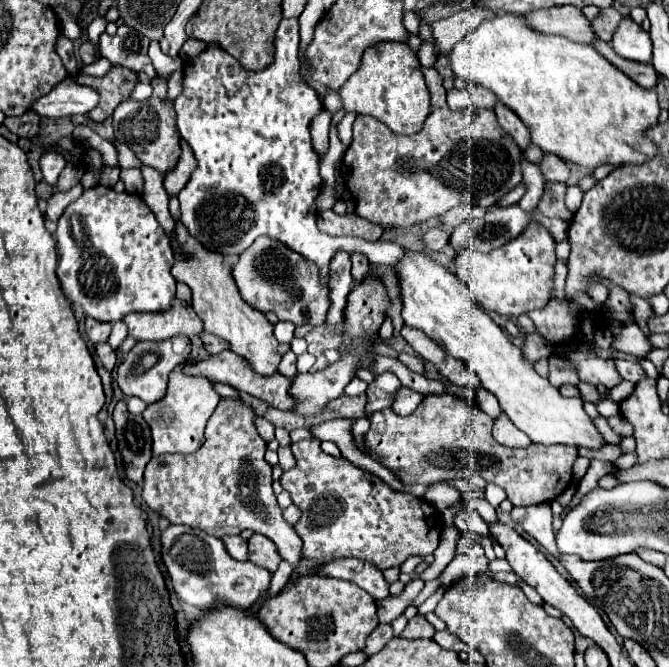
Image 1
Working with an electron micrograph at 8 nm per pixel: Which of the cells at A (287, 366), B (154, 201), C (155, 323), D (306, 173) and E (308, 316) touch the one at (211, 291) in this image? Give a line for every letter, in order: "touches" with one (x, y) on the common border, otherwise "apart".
A: touches (279, 363)
B: touches (174, 231)
C: touches (196, 314)
D: touches (199, 241)
E: touches (241, 294)

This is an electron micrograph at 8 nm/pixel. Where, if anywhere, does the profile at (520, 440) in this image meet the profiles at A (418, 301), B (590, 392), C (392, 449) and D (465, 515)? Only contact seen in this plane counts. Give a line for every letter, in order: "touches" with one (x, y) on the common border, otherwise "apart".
A: touches (518, 427)
B: apart
C: touches (511, 447)
D: apart

